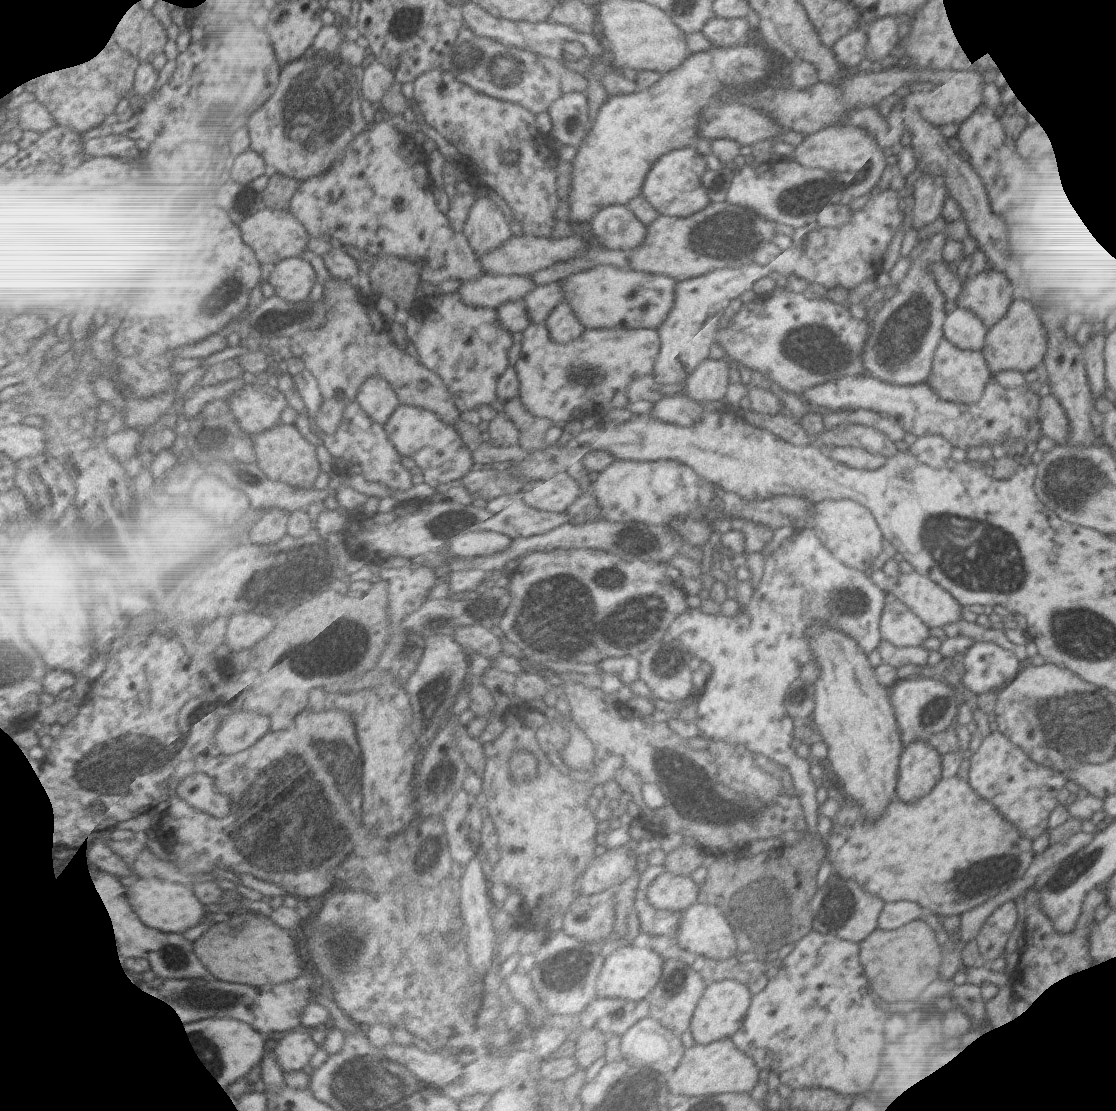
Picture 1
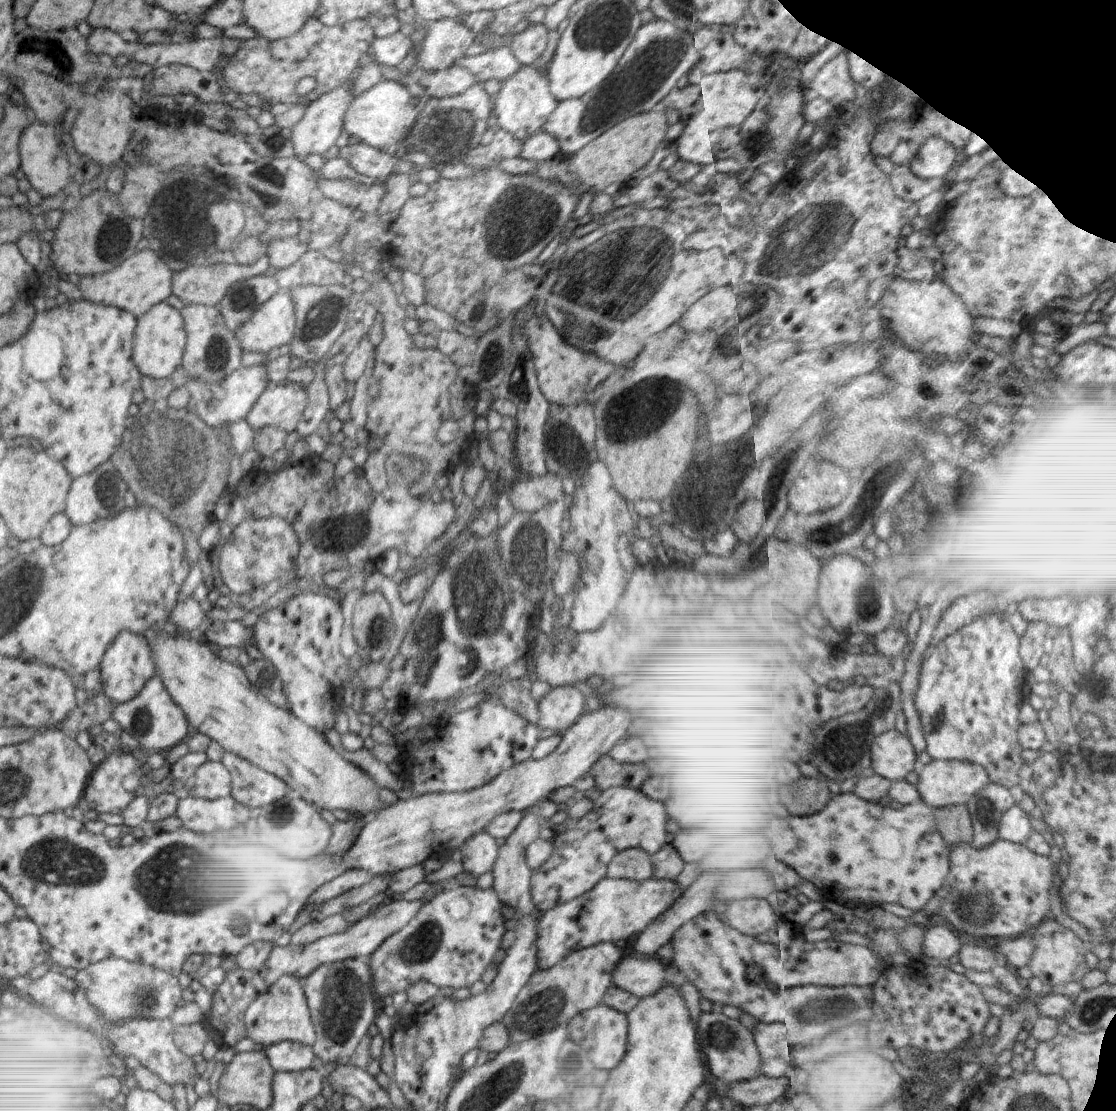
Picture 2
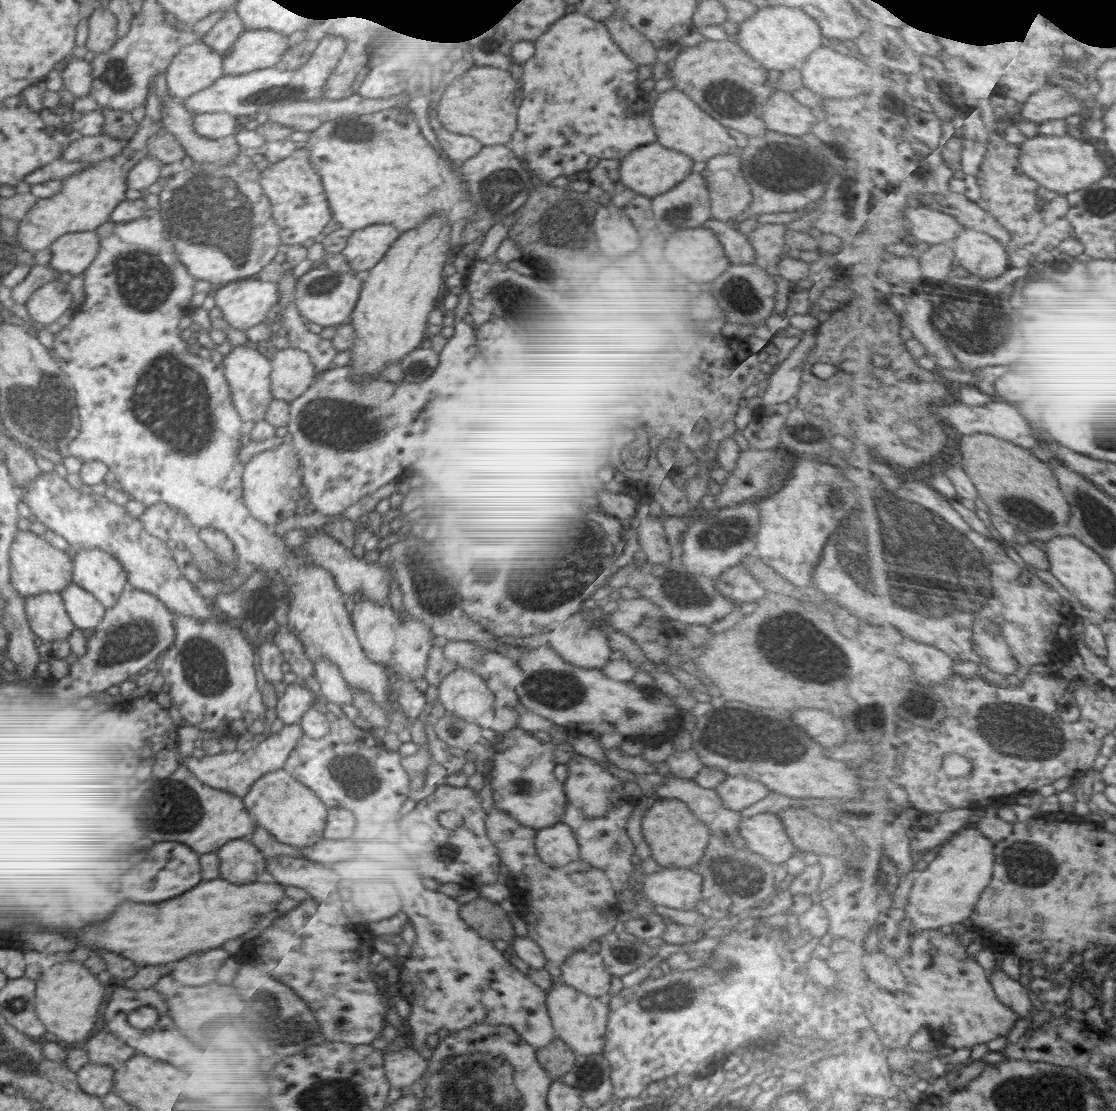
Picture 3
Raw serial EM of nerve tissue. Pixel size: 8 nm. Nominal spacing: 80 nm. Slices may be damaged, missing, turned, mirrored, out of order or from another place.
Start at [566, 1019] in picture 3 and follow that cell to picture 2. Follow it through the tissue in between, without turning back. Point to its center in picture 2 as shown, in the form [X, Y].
[946, 782]

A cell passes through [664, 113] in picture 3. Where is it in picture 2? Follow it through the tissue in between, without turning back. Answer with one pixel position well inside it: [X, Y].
[142, 280]

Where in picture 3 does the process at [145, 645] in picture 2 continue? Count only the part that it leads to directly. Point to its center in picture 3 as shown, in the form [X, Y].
[367, 245]

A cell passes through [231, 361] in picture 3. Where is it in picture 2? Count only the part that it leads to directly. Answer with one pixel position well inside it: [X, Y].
[199, 814]

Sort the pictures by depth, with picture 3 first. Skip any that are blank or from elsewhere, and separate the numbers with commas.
3, 1, 2

